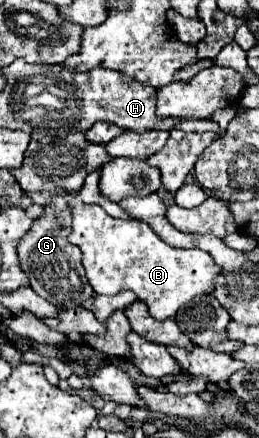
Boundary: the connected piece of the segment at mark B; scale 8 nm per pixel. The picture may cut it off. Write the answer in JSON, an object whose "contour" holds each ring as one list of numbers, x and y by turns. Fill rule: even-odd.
{"contour":[[64,189,26,195,38,205,48,203,54,197,62,197,70,203,74,221,68,239,82,249,82,265,94,293,116,295,130,289,142,303,146,303,154,319,164,321,168,317,174,317,176,311,184,303,192,301,196,295,208,295,214,291,212,279,220,273,220,267,206,251,170,247,148,227,148,223,136,219,114,219,100,205,86,205,76,195,70,195]]}

